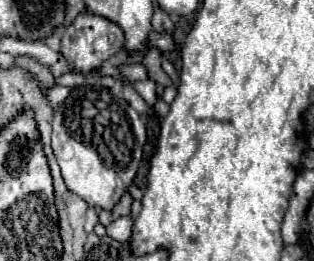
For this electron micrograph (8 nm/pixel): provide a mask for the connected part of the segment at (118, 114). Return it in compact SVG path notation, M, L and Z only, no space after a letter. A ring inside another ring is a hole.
M100 83L76 87L54 111L52 149L70 191L90 205L112 209L136 177L146 127L140 115L122 97L114 97Z

